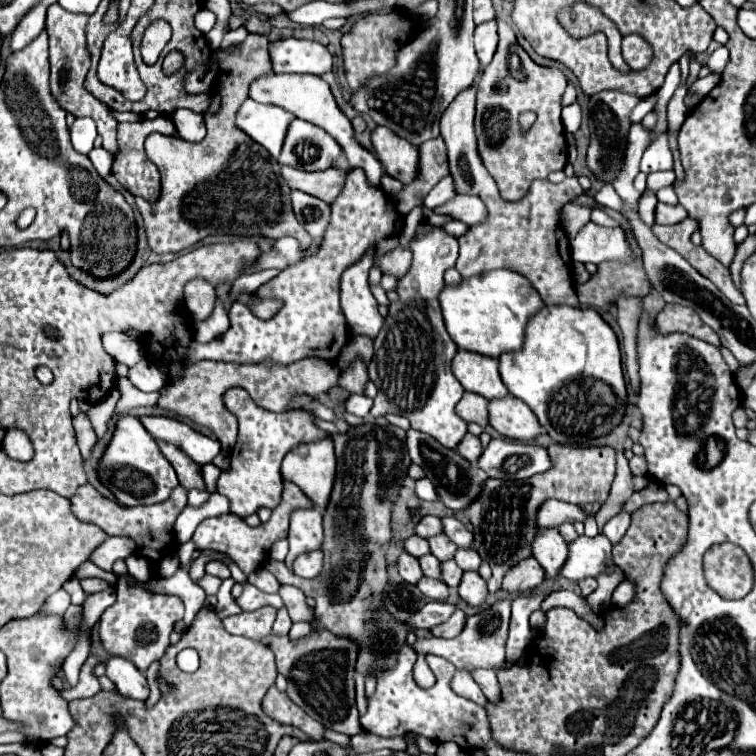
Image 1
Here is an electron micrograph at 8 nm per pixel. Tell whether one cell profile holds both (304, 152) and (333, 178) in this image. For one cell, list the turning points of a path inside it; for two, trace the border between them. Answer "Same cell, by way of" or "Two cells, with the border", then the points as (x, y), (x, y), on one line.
Two cells, with the border (281, 166), (287, 165), (293, 167), (294, 169), (301, 169), (302, 171), (309, 172), (325, 171), (326, 169), (333, 167)

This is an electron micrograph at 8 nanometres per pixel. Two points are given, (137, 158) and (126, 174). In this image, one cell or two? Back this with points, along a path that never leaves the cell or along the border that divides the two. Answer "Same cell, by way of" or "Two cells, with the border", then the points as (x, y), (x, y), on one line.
Same cell, by way of (123, 159), (124, 173)

